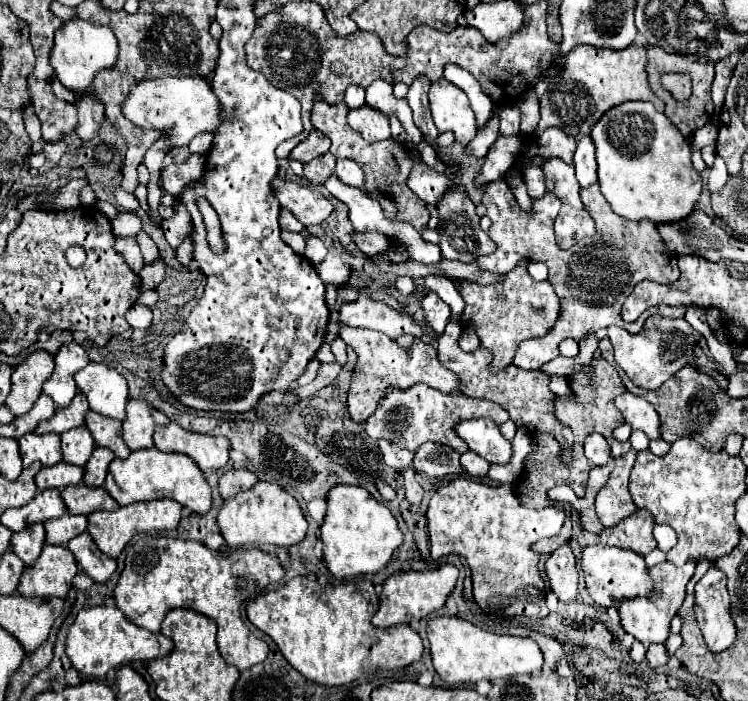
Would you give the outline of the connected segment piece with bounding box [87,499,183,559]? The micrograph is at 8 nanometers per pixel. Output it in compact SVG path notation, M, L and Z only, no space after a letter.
M155 499L155 501L143 501L119 507L117 511L93 511L87 515L87 533L93 537L97 547L107 553L109 557L117 559L123 547L129 543L137 531L171 531L177 529L181 521L181 505L173 499Z

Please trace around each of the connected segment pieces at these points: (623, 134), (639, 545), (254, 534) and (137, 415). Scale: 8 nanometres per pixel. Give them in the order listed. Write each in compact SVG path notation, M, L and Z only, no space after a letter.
M631 101L619 107L613 107L599 119L593 127L591 137L597 147L597 163L599 163L599 187L603 197L609 201L611 209L629 221L651 221L659 223L675 223L685 219L695 211L697 199L701 195L701 175L691 165L691 149L679 129L663 115L657 113L653 103L647 101Z
M639 509L635 515L631 515L631 519L625 519L623 523L619 523L611 529L603 529L599 539L605 545L631 549L631 551L639 553L641 557L645 557L647 553L651 553L657 547L653 533L651 533L653 525L655 523L653 523L651 515L647 515L645 509Z
M259 481L251 489L241 491L231 499L225 499L217 515L217 525L229 547L289 547L299 543L307 533L307 521L297 499L273 481Z
M129 399L127 417L123 421L125 445L129 445L131 451L153 447L153 431L163 423L169 423L169 419L161 411L145 401Z

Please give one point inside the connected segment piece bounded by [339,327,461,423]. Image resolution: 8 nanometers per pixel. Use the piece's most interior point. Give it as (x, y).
(381, 364)

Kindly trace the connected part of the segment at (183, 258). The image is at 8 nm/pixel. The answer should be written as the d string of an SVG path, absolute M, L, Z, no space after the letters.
M191 235L175 249L175 257L181 265L187 265L193 259L193 239L191 239Z

